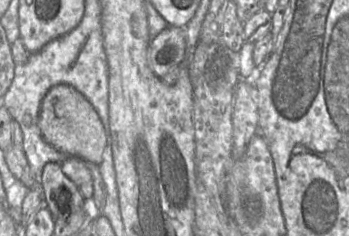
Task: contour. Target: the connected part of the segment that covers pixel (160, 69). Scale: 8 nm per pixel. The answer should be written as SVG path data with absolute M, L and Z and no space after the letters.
M168 26L150 41L148 62L153 73L161 78L183 63L186 49L185 28Z

